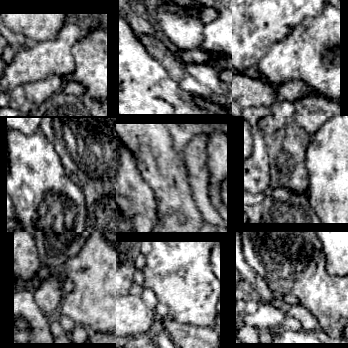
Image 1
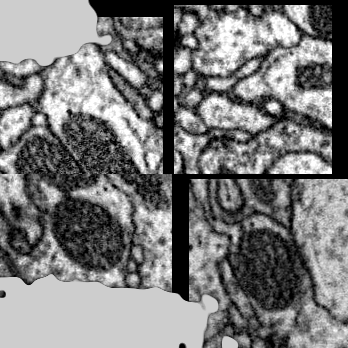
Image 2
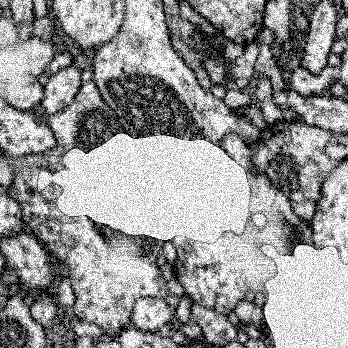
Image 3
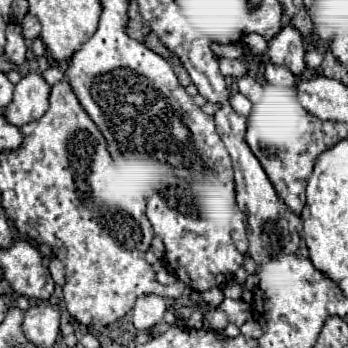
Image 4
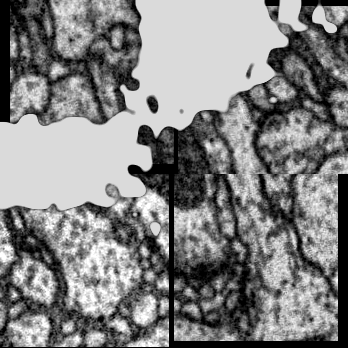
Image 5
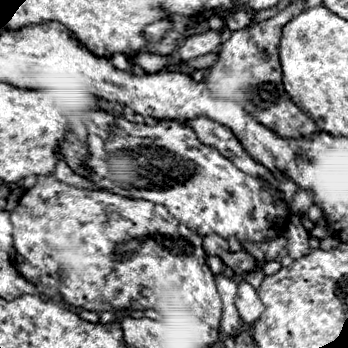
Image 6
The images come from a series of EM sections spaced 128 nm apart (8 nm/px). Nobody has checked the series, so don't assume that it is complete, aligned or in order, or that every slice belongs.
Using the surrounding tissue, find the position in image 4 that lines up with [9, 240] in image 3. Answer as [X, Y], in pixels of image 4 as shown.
[0, 248]

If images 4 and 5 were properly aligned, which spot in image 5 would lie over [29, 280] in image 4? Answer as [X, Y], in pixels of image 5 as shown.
[24, 279]

